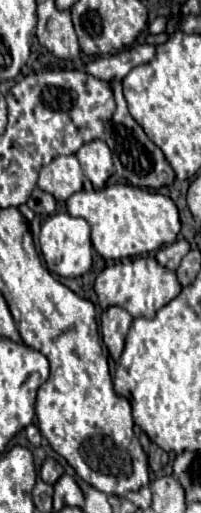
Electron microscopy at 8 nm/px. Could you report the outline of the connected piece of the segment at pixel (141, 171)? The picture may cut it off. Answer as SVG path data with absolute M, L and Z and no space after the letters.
M112 80L112 90L114 90L114 98L116 98L116 114L104 132L104 142L108 144L108 148L112 152L116 174L138 188L170 186L174 182L174 170L168 164L168 160L164 158L162 150L144 134L142 126L130 116L124 94L122 94L122 82Z

